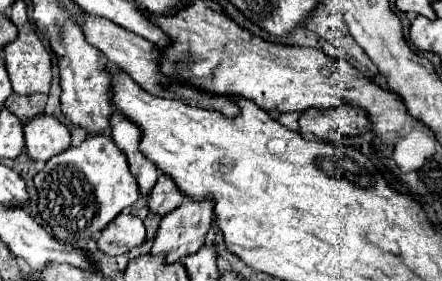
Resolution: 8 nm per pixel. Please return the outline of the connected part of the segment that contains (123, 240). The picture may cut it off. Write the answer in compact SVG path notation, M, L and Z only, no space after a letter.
M122 212L100 232L100 238L96 242L104 254L128 254L144 240L146 240L146 230L142 220Z

